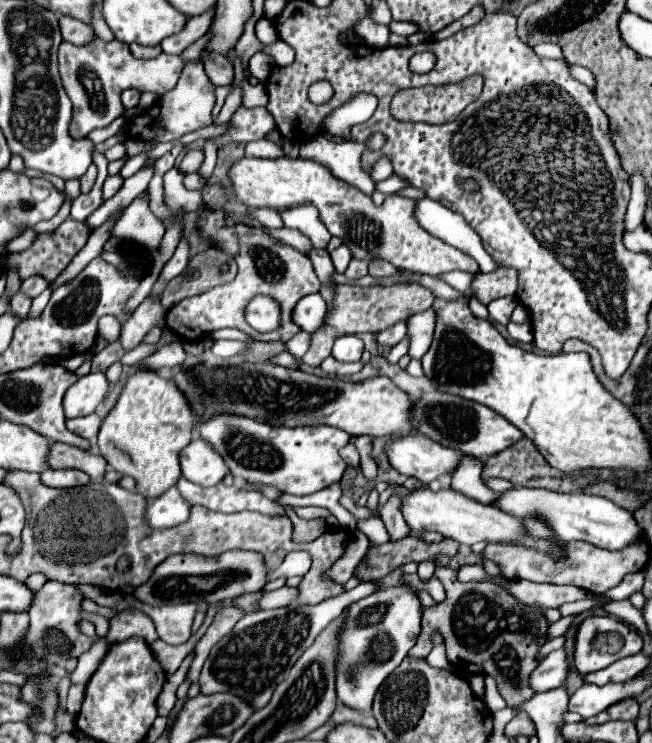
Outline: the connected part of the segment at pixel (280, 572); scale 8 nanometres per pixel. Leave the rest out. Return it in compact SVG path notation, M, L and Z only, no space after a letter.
M291 552L285 562L271 572L269 580L275 580L279 576L291 578L291 576L303 576L307 574L307 570L311 568L311 556L307 556L307 552Z

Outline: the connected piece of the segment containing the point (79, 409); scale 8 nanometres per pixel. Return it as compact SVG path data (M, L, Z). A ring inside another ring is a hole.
M91 372L87 376L81 376L65 394L65 416L77 418L93 414L95 408L105 400L109 388L111 384L103 372Z

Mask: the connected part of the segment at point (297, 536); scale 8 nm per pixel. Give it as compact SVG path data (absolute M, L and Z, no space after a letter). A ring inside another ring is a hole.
M287 508L287 516L293 522L293 540L295 542L311 542L311 540L319 538L327 530L327 524L325 524L323 518L303 520L291 508Z

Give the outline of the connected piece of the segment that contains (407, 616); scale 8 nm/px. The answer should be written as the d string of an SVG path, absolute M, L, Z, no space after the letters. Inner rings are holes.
M407 586L377 590L375 594L349 606L349 616L341 632L341 656L337 662L337 696L339 700L353 710L371 710L373 696L381 682L401 664L407 652L413 648L421 628L421 602L417 592L411 592Z

